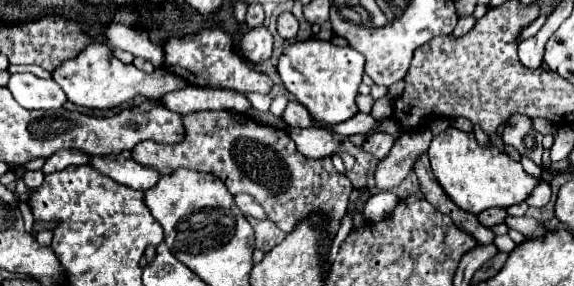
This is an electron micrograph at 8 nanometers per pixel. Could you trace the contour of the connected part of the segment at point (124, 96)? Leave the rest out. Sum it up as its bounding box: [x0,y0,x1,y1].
[53,44,185,110]

